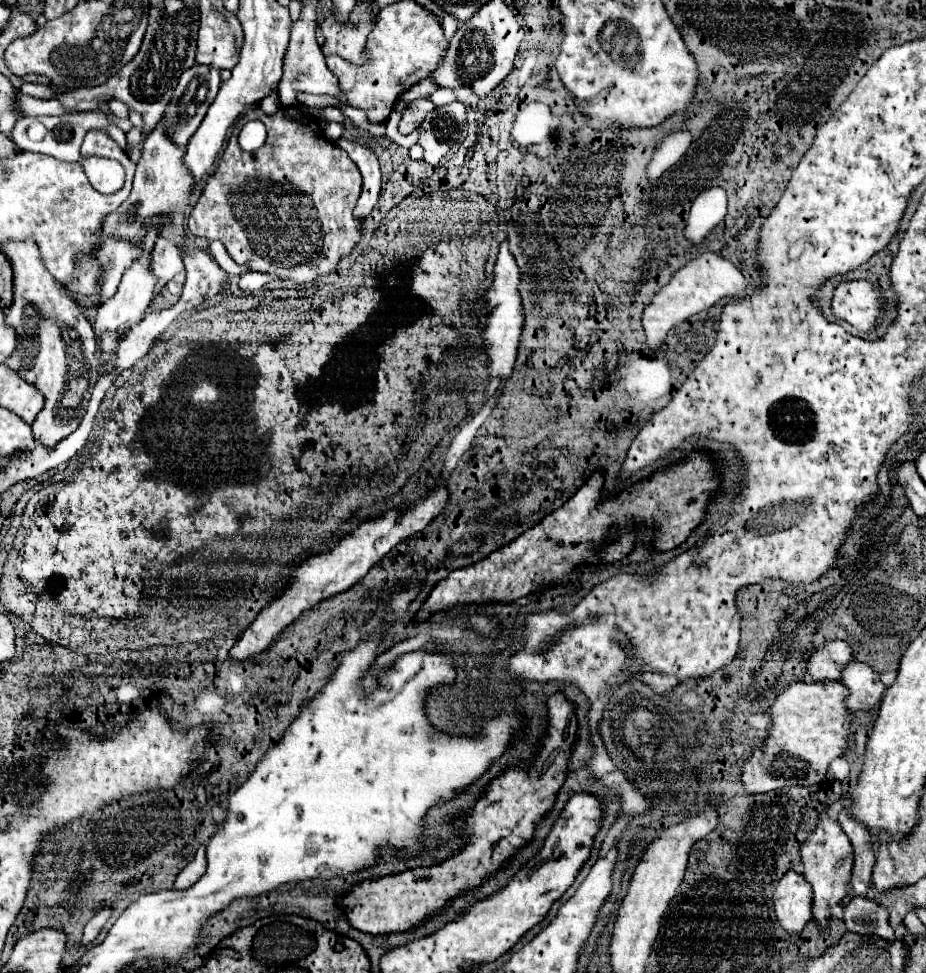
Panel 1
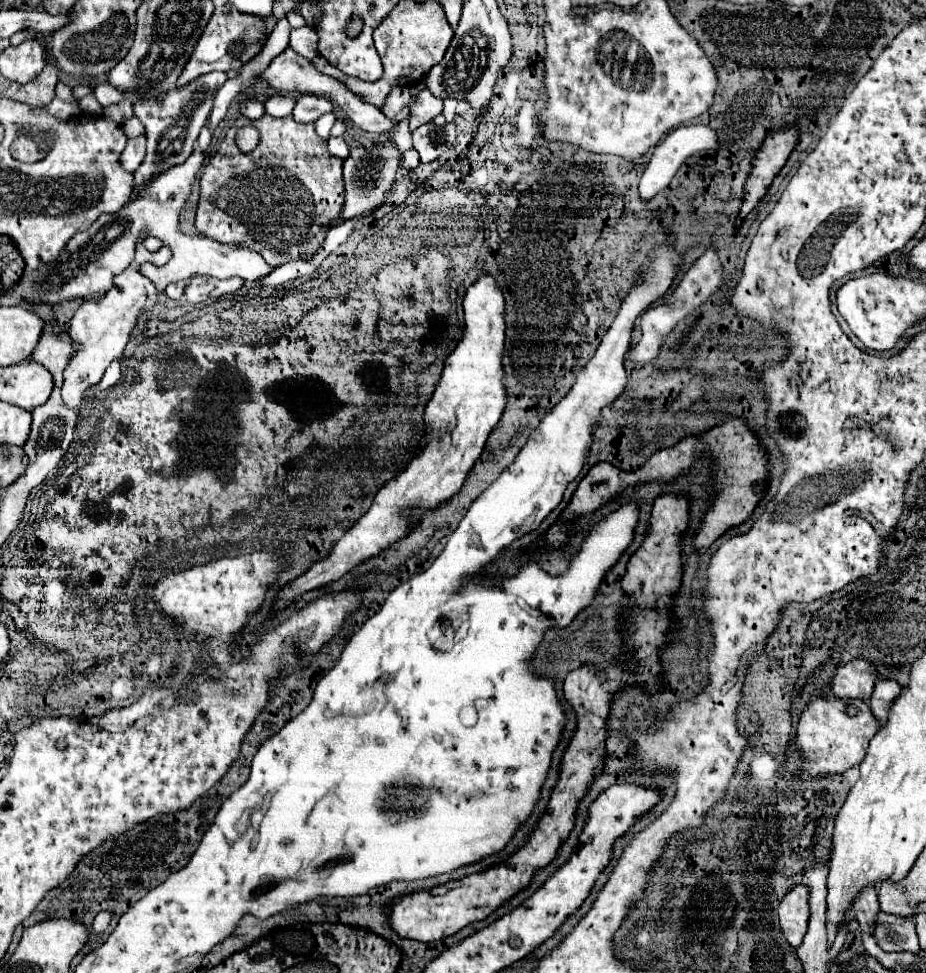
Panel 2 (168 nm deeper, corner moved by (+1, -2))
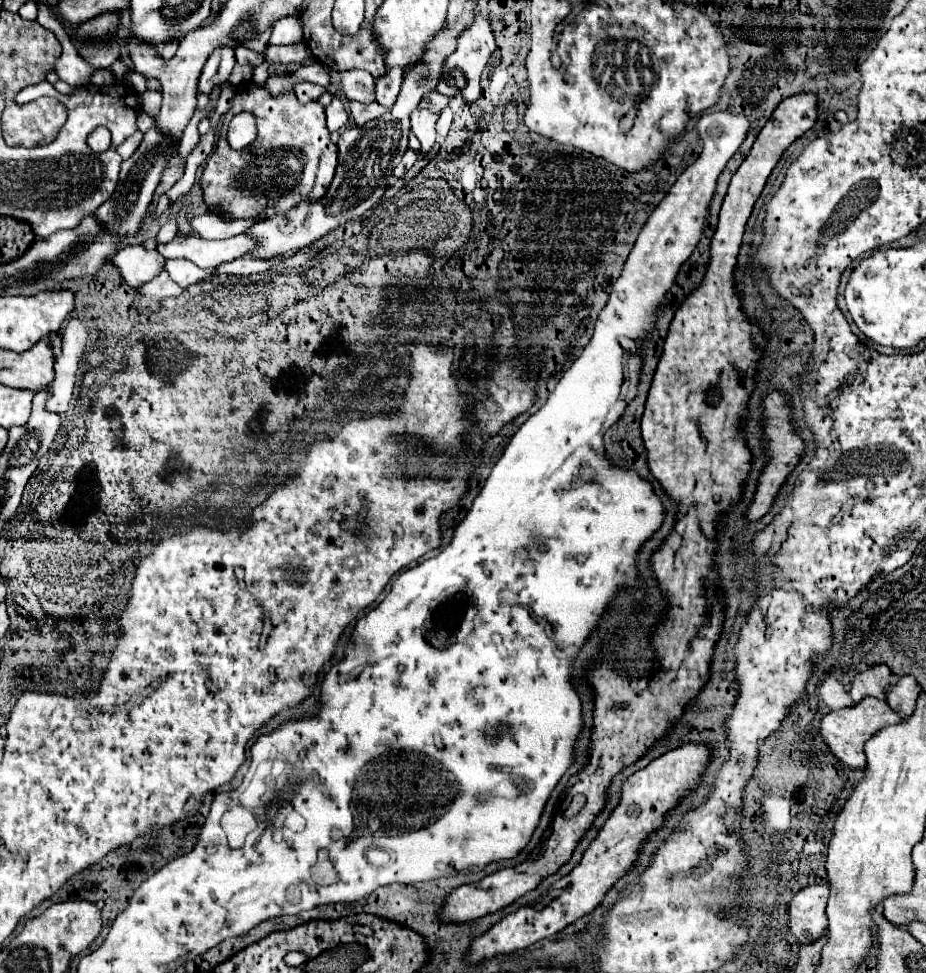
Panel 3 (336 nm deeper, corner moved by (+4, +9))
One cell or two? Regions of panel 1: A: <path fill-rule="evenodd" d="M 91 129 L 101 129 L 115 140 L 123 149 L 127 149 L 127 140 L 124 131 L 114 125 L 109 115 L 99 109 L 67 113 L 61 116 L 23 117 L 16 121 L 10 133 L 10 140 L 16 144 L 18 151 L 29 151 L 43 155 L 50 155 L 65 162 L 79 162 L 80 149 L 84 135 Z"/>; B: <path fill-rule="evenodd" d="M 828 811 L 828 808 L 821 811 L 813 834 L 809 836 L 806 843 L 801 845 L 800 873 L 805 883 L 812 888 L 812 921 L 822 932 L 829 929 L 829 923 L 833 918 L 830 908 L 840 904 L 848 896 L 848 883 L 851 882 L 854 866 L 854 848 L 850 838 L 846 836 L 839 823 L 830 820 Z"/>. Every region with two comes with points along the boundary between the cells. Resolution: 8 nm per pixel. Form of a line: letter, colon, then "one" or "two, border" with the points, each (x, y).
A: one
B: one

